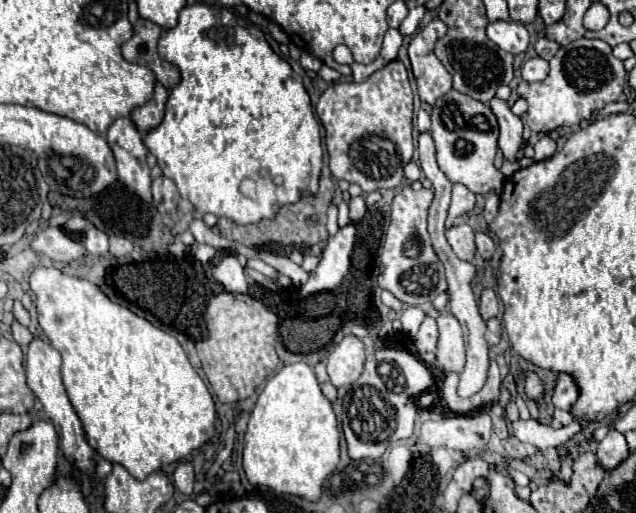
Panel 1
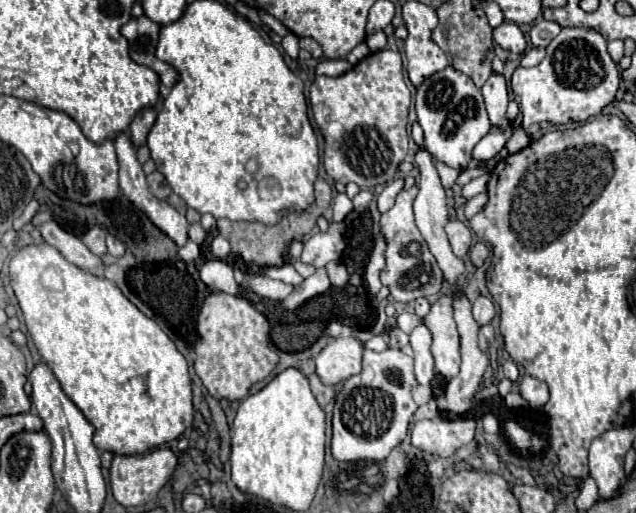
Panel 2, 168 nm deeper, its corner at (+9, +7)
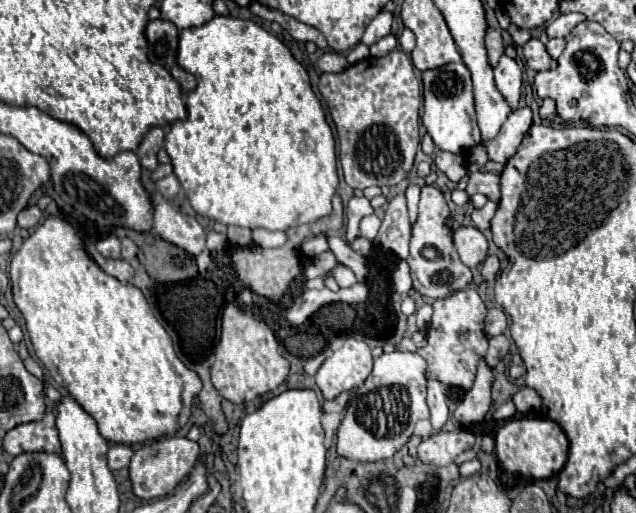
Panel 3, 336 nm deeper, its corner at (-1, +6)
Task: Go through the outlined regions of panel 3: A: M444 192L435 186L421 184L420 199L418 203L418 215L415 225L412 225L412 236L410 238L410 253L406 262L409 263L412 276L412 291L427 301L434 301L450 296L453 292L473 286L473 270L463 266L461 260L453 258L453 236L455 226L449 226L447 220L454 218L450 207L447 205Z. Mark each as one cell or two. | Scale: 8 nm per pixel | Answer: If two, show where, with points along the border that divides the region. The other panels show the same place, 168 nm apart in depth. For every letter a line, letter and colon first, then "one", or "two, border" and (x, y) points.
A: one

